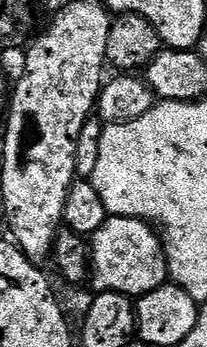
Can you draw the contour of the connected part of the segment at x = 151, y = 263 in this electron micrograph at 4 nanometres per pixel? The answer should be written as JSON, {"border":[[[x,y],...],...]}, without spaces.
{"border":[[[110,216],[103,224],[99,226],[96,233],[90,238],[90,282],[93,282],[97,287],[97,291],[103,292],[109,290],[110,292],[118,292],[119,294],[127,294],[133,300],[139,300],[143,294],[148,294],[152,290],[157,290],[160,286],[165,285],[166,282],[166,263],[164,260],[164,252],[162,249],[162,239],[155,229],[149,223],[142,221],[140,218],[118,218]]]}

